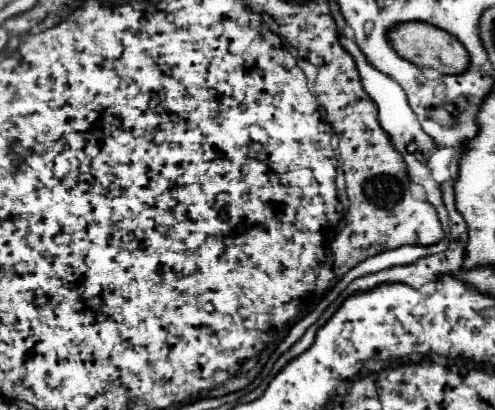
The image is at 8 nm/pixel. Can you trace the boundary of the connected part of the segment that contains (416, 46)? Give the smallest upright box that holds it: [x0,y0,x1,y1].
[388,22,468,74]

